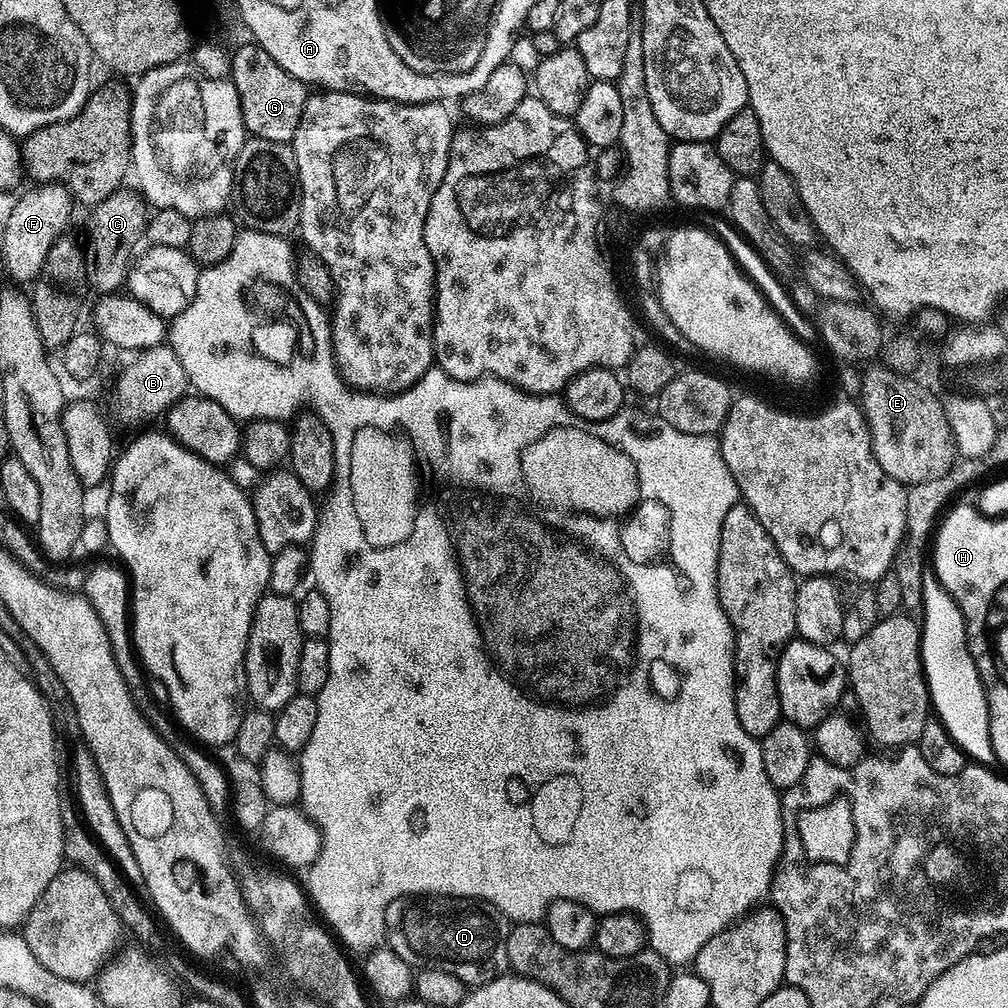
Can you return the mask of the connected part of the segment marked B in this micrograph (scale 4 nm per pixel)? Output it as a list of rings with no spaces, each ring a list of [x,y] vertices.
[[[162,343],[156,348],[137,351],[136,356],[120,372],[116,380],[116,389],[112,392],[112,412],[124,424],[136,428],[139,424],[148,424],[155,416],[163,417],[173,404],[182,399],[189,391],[190,385],[182,370],[182,362]]]

